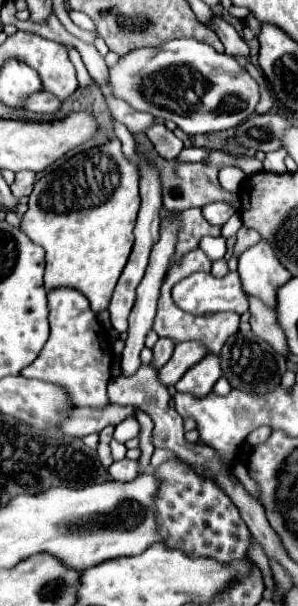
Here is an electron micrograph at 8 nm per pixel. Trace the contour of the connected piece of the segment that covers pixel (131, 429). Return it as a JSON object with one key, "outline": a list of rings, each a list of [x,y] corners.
{"outline":[[[128,417],[128,419],[124,419],[122,423],[116,425],[114,439],[120,441],[120,443],[126,443],[128,439],[138,437],[138,433],[140,433],[140,423],[136,421],[136,417]]]}

